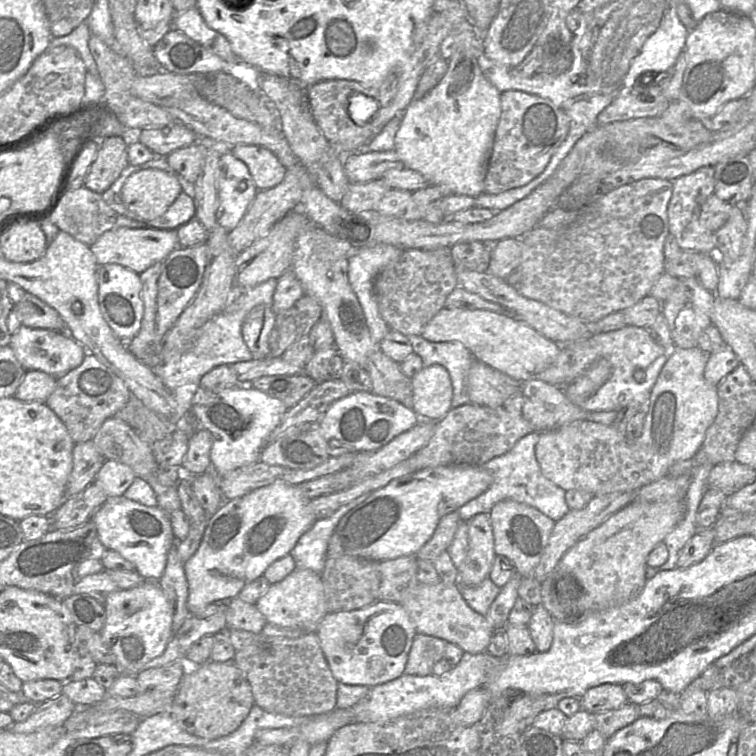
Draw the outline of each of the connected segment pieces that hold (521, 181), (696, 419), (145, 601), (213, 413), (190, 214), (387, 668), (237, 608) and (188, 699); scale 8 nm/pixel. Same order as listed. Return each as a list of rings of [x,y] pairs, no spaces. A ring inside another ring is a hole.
[[[519,90],[500,95],[501,115],[495,131],[483,192],[499,194],[527,185],[539,176],[568,135],[570,118],[551,100]]]
[[[674,346],[673,349],[670,350],[667,356],[667,361],[660,371],[657,381],[655,382],[655,385],[651,390],[648,411],[643,422],[642,434],[633,442],[627,441],[624,435],[619,433],[615,428],[611,427],[610,425],[593,423],[587,420],[574,421],[557,429],[540,433],[539,440],[537,441],[535,446],[535,454],[543,475],[564,491],[574,489],[583,490],[590,493],[592,496],[600,496],[615,492],[638,491],[640,488],[666,477],[669,474],[670,468],[676,463],[692,459],[701,448],[704,442],[704,435],[707,432],[708,428],[712,425],[718,412],[717,387],[709,384],[704,377],[705,366],[708,358],[709,353],[699,347],[682,349]]]
[[[147,580],[130,589],[111,592],[104,603],[106,620],[99,631],[104,643],[116,657],[120,674],[137,675],[150,660],[161,655],[173,636],[172,608],[158,581]]]
[[[235,386],[217,390],[199,387],[192,399],[190,412],[198,428],[206,429],[213,435],[210,452],[213,475],[222,477],[236,468],[260,461],[263,448],[269,443],[270,435],[287,409],[288,407],[282,401],[268,396],[253,386]]]
[[[181,191],[161,216],[145,223],[151,228],[176,230],[195,216],[195,209],[195,199]]]
[[[376,601],[349,612],[327,613],[316,634],[329,668],[338,683],[373,687],[404,673],[408,655],[418,634],[407,611],[397,602]],[[382,660],[384,669],[376,672],[372,661]]]
[[[239,597],[229,600],[226,608],[226,630],[244,630],[258,634],[266,623],[266,618],[256,605],[246,603]]]
[[[208,661],[188,668],[168,711],[180,728],[187,733],[212,740],[236,730],[249,714],[253,704],[251,686],[244,673],[233,661]]]

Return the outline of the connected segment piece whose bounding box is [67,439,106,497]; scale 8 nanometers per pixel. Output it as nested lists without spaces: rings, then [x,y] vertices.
[[[93,439],[78,442],[73,448],[73,468],[67,485],[67,496],[77,494],[92,482],[106,458]]]

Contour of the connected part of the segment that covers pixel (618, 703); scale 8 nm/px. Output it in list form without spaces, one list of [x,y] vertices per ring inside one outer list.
[[[605,683],[587,690],[579,702],[580,709],[597,714],[621,708],[628,699],[622,685]]]

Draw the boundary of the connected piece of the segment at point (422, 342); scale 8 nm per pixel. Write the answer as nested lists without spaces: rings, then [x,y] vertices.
[[[421,335],[407,337],[412,344],[414,353],[421,358],[423,367],[438,364],[449,373],[454,391],[452,407],[461,404],[462,400],[467,401],[465,397],[466,378],[475,361],[472,353],[457,341],[430,342]]]

